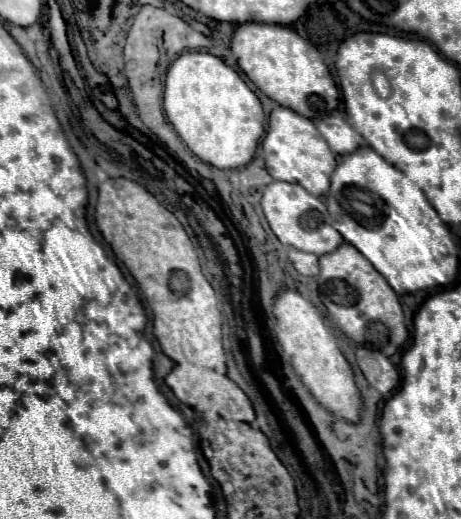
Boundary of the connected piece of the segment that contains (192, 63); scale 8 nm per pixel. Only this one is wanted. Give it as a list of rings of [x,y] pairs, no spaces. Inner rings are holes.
[[[185,51],[171,63],[165,79],[165,113],[185,145],[217,169],[247,165],[265,131],[259,97],[233,67],[205,51]]]

